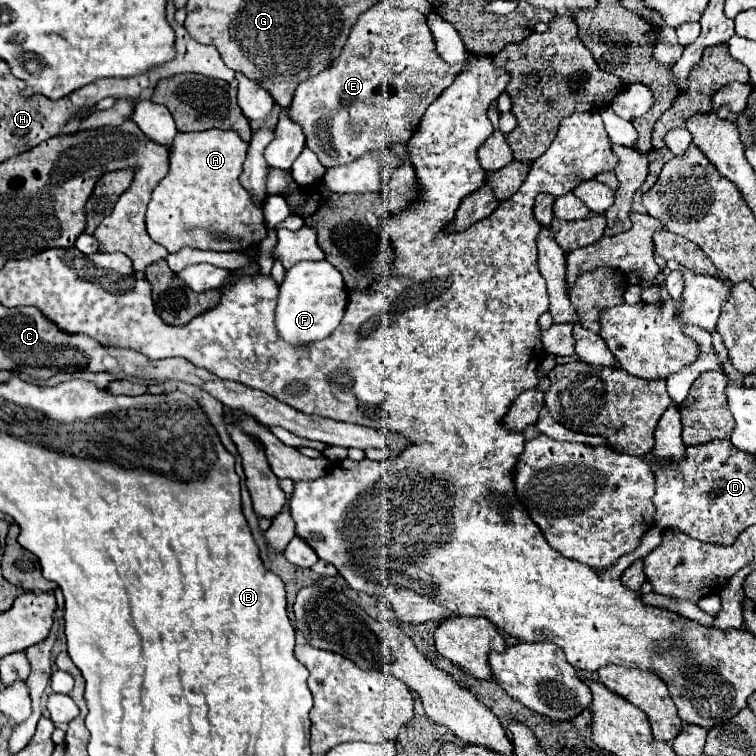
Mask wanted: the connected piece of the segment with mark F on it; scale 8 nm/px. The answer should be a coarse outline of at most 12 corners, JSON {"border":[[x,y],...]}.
{"border":[[298,262],[280,284],[278,336],[328,338],[348,304],[342,274]]}

